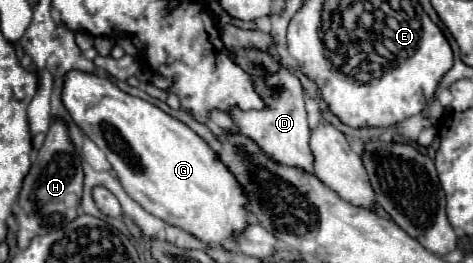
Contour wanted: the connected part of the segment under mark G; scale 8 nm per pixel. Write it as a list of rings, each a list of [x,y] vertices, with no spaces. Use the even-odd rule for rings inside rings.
[[[71,70],[65,74],[61,100],[73,122],[81,130],[85,130],[85,136],[91,138],[105,152],[123,190],[147,212],[165,220],[167,224],[195,234],[207,244],[235,240],[235,236],[241,234],[241,230],[247,226],[247,196],[243,188],[239,186],[235,176],[231,176],[231,172],[217,160],[215,152],[205,144],[205,140],[199,138],[189,126],[165,114],[155,104],[149,104],[137,96],[119,90],[109,78],[81,70]]]

